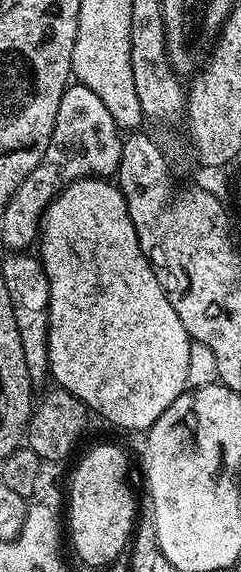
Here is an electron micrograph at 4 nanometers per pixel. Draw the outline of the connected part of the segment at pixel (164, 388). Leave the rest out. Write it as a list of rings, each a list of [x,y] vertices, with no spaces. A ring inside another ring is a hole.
[[[104,177],[95,179],[79,179],[77,183],[65,187],[55,199],[52,200],[48,210],[44,212],[42,230],[38,236],[38,258],[44,264],[44,272],[50,281],[50,305],[48,306],[48,369],[51,378],[56,378],[57,388],[70,392],[78,397],[88,408],[89,412],[101,415],[108,423],[116,427],[125,427],[128,431],[147,432],[148,428],[170,409],[170,405],[180,395],[183,395],[188,382],[186,381],[186,368],[190,361],[190,345],[182,321],[178,321],[178,313],[174,313],[174,305],[166,297],[162,285],[158,285],[156,271],[152,263],[142,253],[142,245],[138,241],[138,233],[134,229],[134,221],[130,221],[128,206],[124,195],[115,182]]]

